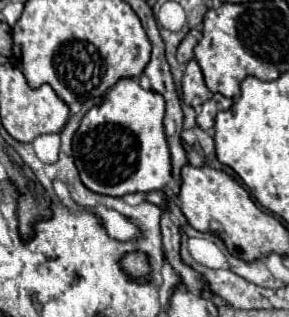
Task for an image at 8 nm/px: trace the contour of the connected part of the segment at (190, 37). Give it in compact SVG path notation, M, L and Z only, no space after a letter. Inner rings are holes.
M191 28L189 34L181 40L181 44L177 48L177 60L181 64L187 64L189 60L193 60L193 48L197 46L199 40L201 40L201 30L199 28Z

